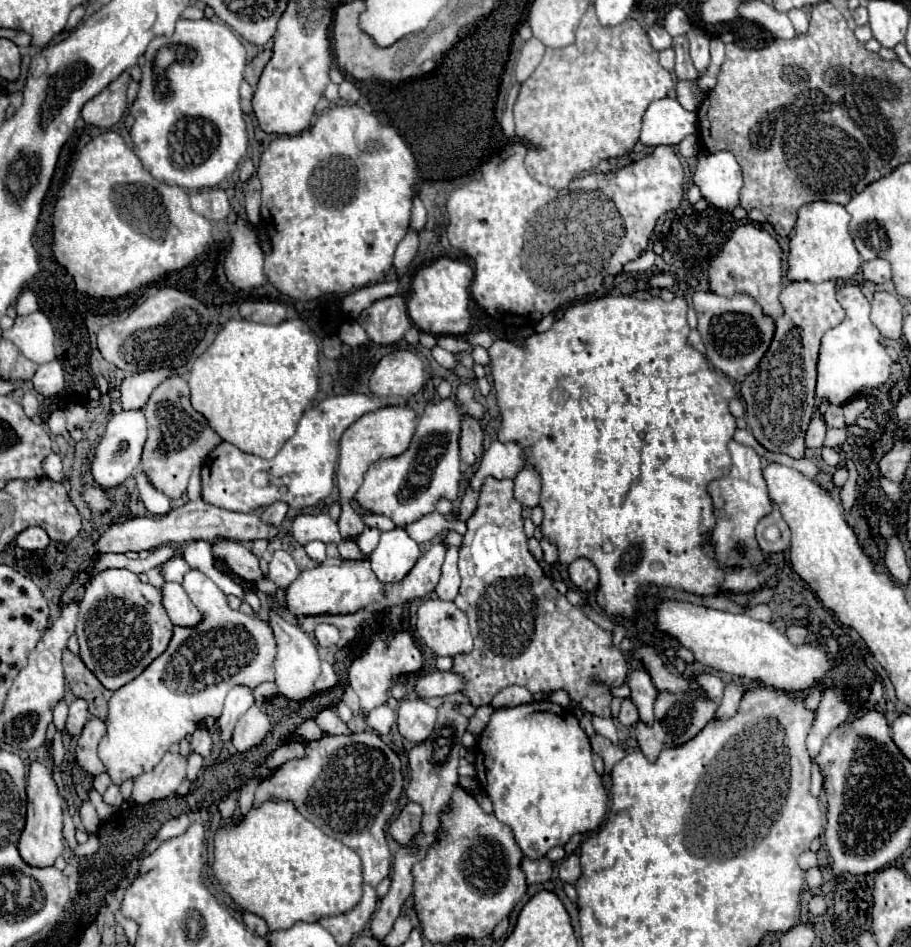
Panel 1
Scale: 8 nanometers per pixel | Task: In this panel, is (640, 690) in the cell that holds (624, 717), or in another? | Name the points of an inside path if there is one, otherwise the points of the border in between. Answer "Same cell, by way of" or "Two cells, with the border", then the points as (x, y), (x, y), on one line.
Two cells, with the border (630, 696), (633, 700), (633, 703), (635, 703), (635, 705), (637, 706), (640, 720)

